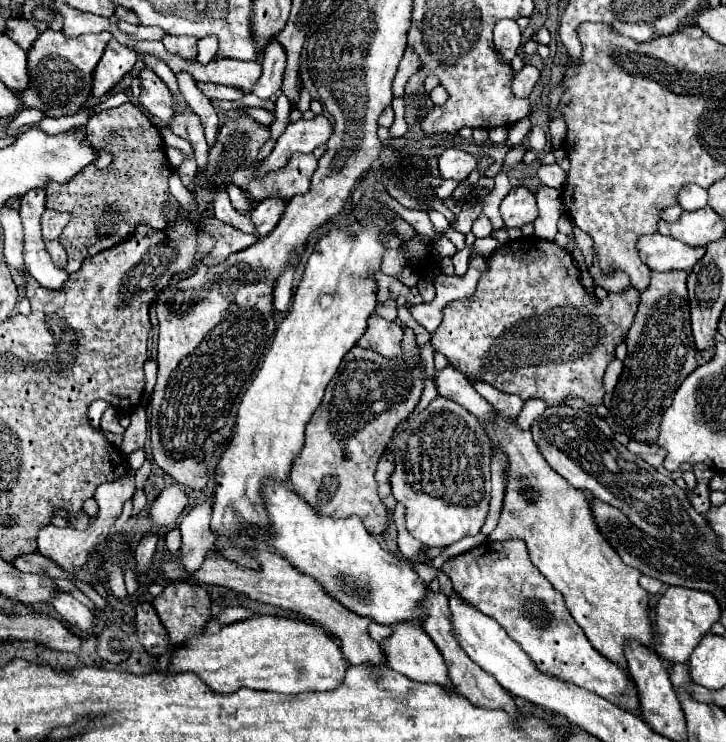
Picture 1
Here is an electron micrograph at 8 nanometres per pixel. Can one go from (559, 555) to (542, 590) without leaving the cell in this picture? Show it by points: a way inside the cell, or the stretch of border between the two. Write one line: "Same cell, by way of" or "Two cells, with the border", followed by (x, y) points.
Two cells, with the border (506, 541), (523, 539), (526, 542), (532, 563), (550, 581), (552, 587), (564, 596), (564, 601), (570, 615), (582, 628)

